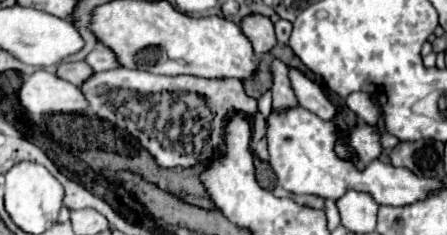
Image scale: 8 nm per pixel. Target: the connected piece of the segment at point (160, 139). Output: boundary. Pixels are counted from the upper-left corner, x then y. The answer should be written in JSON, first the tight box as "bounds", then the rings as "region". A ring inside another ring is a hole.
{"bounds":[80,68,258,168],"region":[[[114,68],[94,72],[80,84],[80,92],[98,118],[134,136],[150,152],[154,162],[164,168],[208,162],[224,142],[222,134],[228,116],[232,112],[254,116],[258,110],[256,100],[246,96],[242,82],[236,78],[158,76],[146,70]]]}

